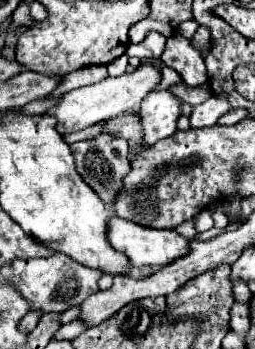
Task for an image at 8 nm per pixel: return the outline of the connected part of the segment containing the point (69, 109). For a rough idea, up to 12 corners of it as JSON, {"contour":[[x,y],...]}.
{"contour":[[157,61],[65,93],[61,135],[117,117],[161,81]]}

